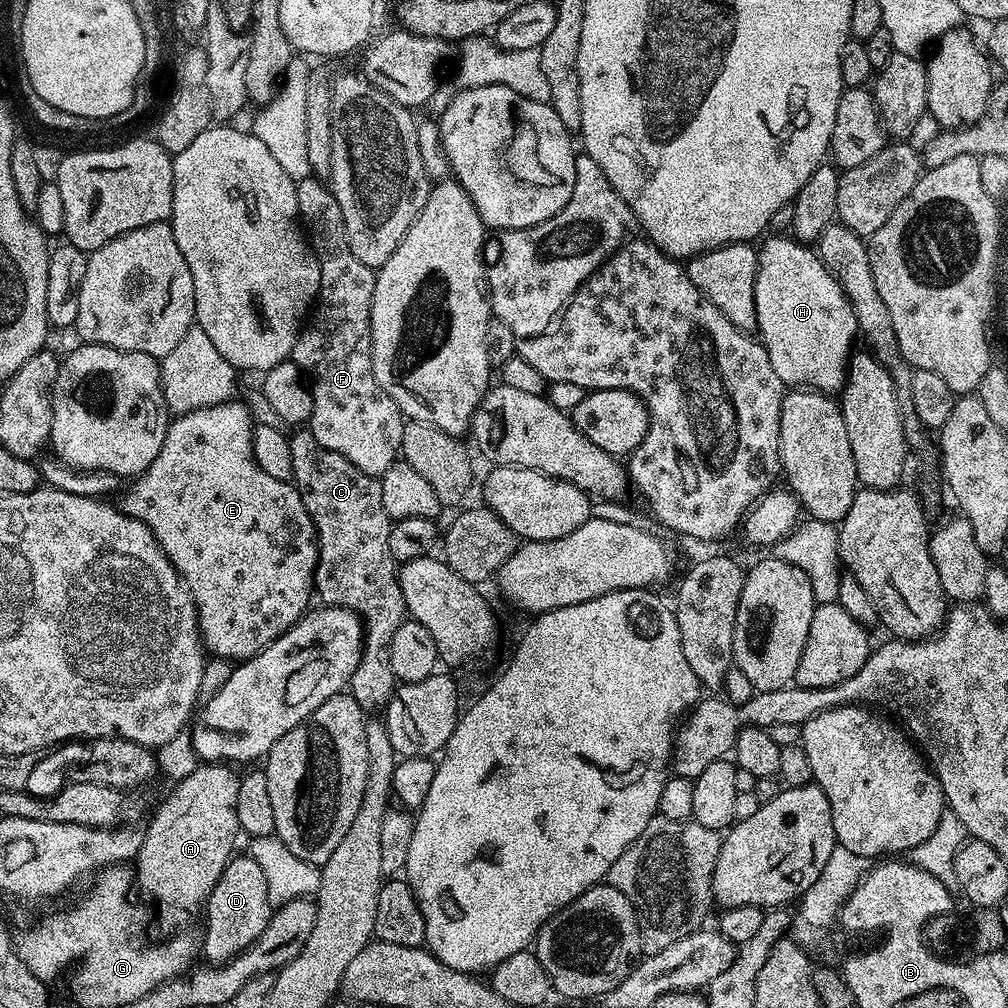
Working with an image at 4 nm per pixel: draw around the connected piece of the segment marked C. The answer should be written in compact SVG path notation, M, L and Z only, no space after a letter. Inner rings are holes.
M311 431L293 432L296 433L290 436L290 458L294 461L292 480L316 528L315 587L332 588L331 603L356 613L364 626L364 649L350 681L350 695L366 710L383 709L398 684L390 666L390 642L398 626L404 624L408 607L402 598L396 559L390 554L393 521L382 506L382 486L377 477L358 470L358 466L342 458L342 454L326 450L326 446L312 437Z

